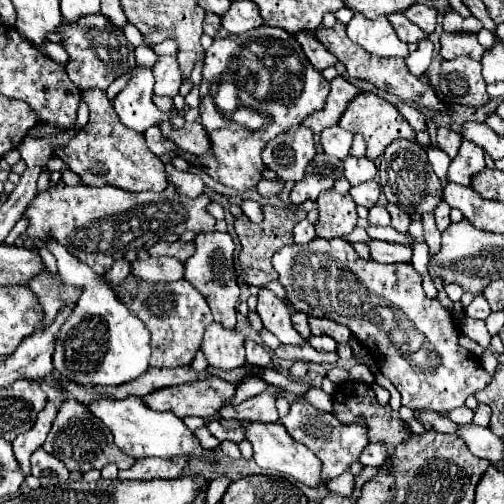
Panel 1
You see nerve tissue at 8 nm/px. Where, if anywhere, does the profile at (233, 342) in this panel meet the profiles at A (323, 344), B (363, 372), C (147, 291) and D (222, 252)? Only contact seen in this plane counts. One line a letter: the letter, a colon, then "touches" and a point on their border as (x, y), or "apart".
A: apart
B: apart
C: touches (202, 336)
D: touches (224, 326)

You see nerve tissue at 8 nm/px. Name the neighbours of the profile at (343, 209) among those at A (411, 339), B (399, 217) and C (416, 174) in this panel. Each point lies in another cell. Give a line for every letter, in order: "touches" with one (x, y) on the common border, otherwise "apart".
A: touches (329, 239)
B: apart
C: apart

